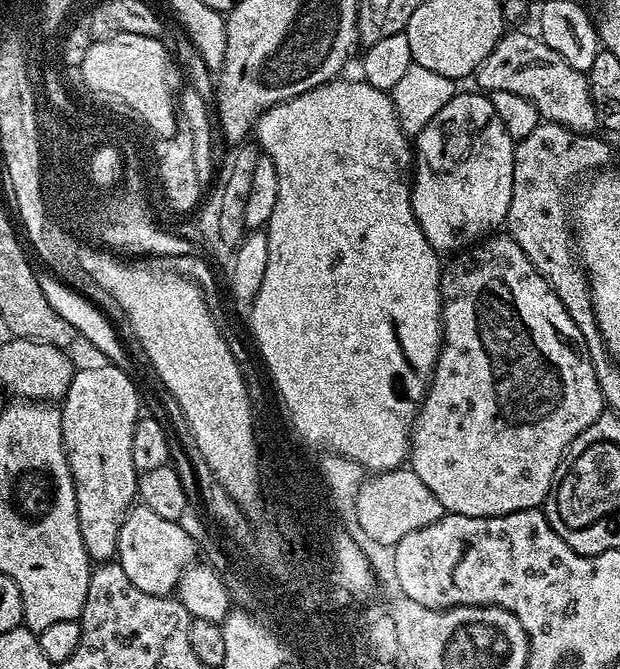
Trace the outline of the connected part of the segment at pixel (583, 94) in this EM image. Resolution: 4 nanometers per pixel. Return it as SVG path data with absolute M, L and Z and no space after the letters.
M524 30L505 31L494 50L486 54L486 58L476 67L475 87L488 94L518 94L518 98L526 98L526 102L534 105L541 121L561 124L575 132L595 133L598 125L587 75L574 70L574 66L570 66L562 54L550 50L539 35L532 33L531 36L528 32L520 31Z

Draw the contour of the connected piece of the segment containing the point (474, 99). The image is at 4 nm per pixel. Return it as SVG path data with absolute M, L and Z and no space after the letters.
M461 91L453 96L450 102L446 102L446 106L442 106L442 110L438 110L438 114L434 114L434 118L430 118L430 122L426 122L424 129L415 133L414 136L414 175L412 178L414 218L418 218L418 226L422 226L422 234L426 234L426 242L430 242L430 246L434 246L434 250L441 254L455 254L485 239L489 234L495 233L499 229L496 227L499 224L501 227L507 221L510 210L510 194L514 186L514 141L506 130L506 126L502 126L502 118L498 118L491 99L479 91L471 91Z

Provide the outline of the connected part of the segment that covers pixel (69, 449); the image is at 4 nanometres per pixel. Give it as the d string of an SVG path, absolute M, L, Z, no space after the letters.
M111 364L101 369L73 371L60 408L62 442L74 478L82 542L86 542L88 559L93 562L108 562L115 557L122 522L138 496L133 447L134 430L142 412L136 384L128 374Z

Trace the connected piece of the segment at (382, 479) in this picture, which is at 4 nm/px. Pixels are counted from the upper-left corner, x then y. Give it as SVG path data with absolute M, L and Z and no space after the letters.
M410 466L369 475L360 485L354 501L358 526L376 542L393 546L406 538L406 534L422 530L422 526L430 526L430 522L438 522L446 514L442 502L434 498L426 482L422 482Z

